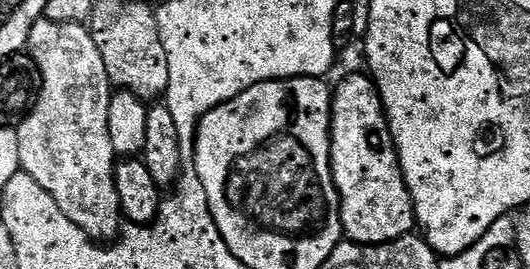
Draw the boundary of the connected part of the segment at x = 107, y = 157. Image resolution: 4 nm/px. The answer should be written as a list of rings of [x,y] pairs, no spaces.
[[[48,18],[35,22],[35,26],[29,35],[27,52],[28,55],[33,57],[41,71],[41,93],[37,99],[37,105],[33,107],[33,112],[22,124],[18,124],[16,127],[19,134],[21,172],[35,178],[35,182],[39,182],[39,186],[43,186],[43,190],[47,190],[47,194],[51,194],[51,198],[55,198],[59,210],[63,210],[63,214],[67,214],[67,218],[71,218],[71,222],[75,222],[79,226],[79,230],[86,232],[90,240],[94,242],[112,242],[118,239],[123,227],[123,217],[121,203],[119,202],[119,190],[115,186],[115,174],[113,173],[117,169],[119,157],[111,146],[111,134],[107,126],[107,116],[111,106],[111,85],[107,74],[107,66],[103,66],[103,54],[99,54],[99,46],[95,46],[93,35],[89,33],[89,29],[84,23],[65,24],[62,20],[50,20]]]

